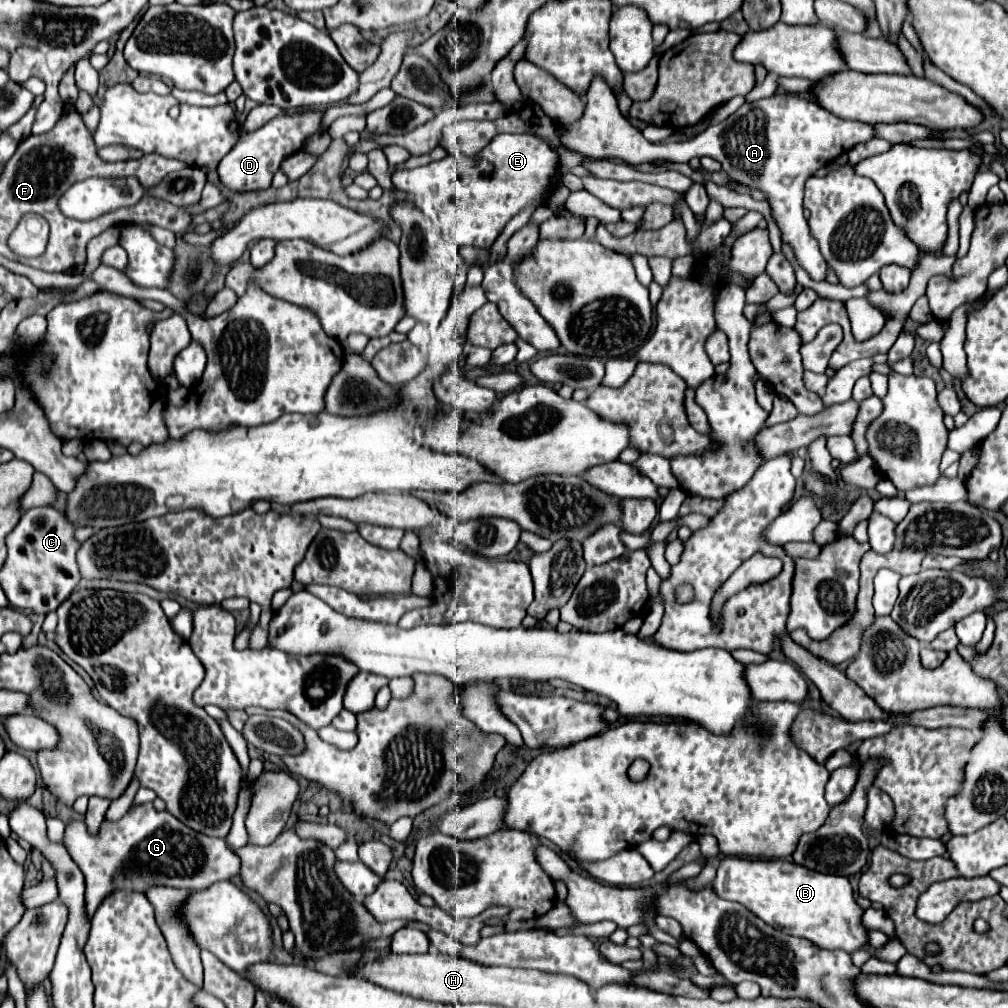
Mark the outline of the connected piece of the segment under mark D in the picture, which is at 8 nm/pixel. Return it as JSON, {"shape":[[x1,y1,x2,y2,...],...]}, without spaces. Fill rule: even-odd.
{"shape":[[306,113,306,115,294,115,294,117,276,117,270,123,266,123,262,129,242,135,238,145,232,149,218,165,218,179,220,183,238,193,248,191,262,191,268,189,272,183,272,175,278,171,280,163,296,153,304,139,320,129,322,113]]}

